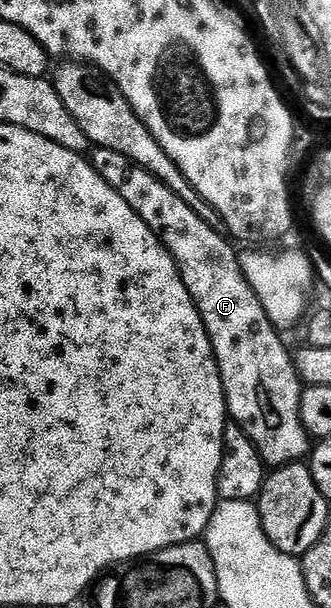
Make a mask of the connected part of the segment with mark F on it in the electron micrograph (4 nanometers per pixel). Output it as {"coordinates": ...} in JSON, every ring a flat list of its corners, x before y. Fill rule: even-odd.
{"coordinates":[[96,147,91,152,90,162,96,168,96,172,122,196,126,205,130,205,130,209,134,209,134,213,138,213,138,217,142,217,142,221,146,221,146,225,150,225,150,229,159,235,160,242,176,262,182,281,208,330,216,354,216,364,222,377,231,422,238,424,246,433,246,437,250,437,250,441,269,468,275,469,284,467,287,463,301,462,310,451,310,436,300,420,302,380,296,371,293,356,280,340,281,332,270,321,270,317,266,317,262,301,258,301,254,289,250,289,242,273,237,248,232,248,233,244,223,234,215,232,206,221,202,221,201,217,178,197,178,193,172,192,158,177,132,163,122,153,115,152,114,149]]}

